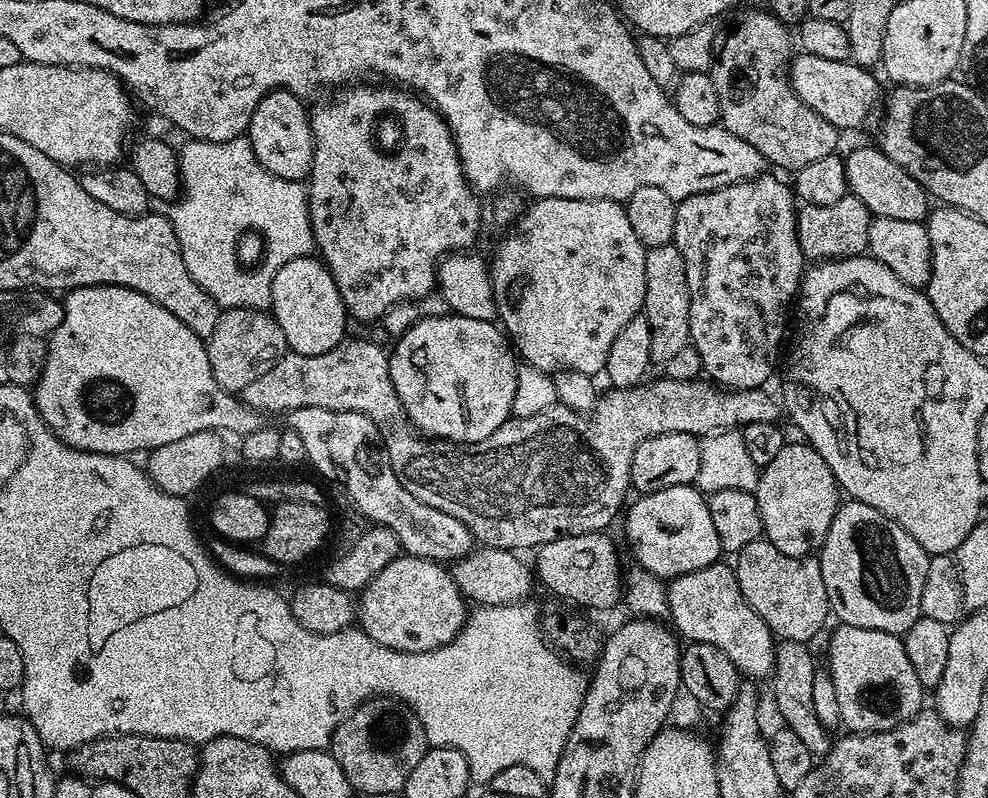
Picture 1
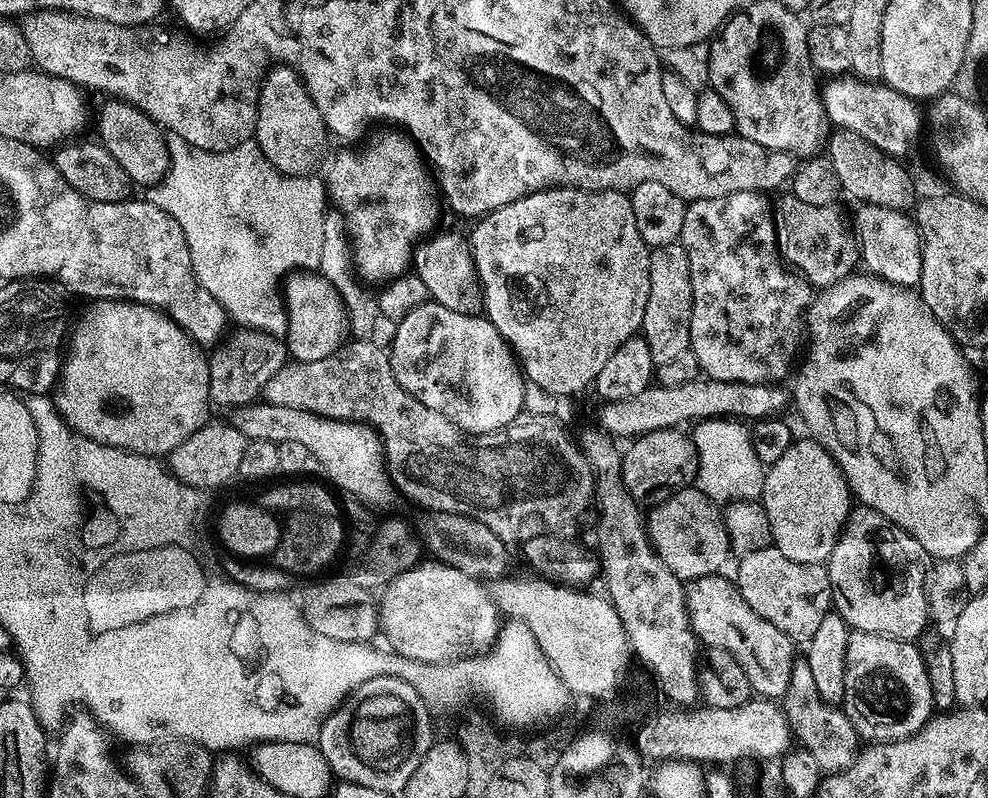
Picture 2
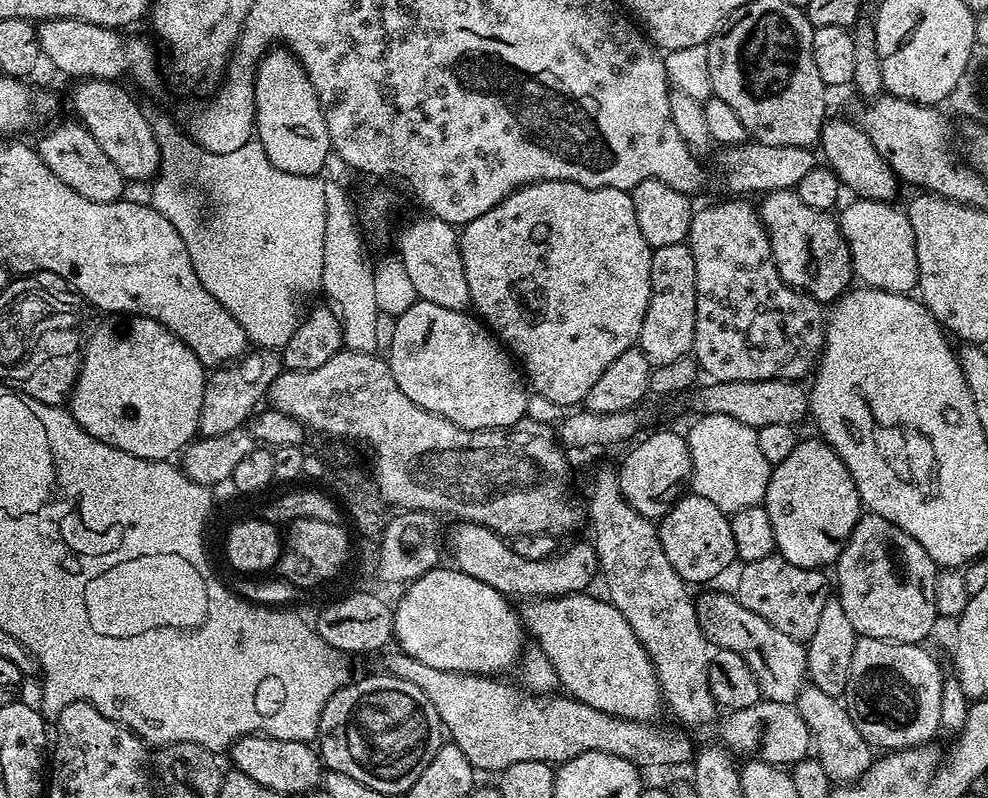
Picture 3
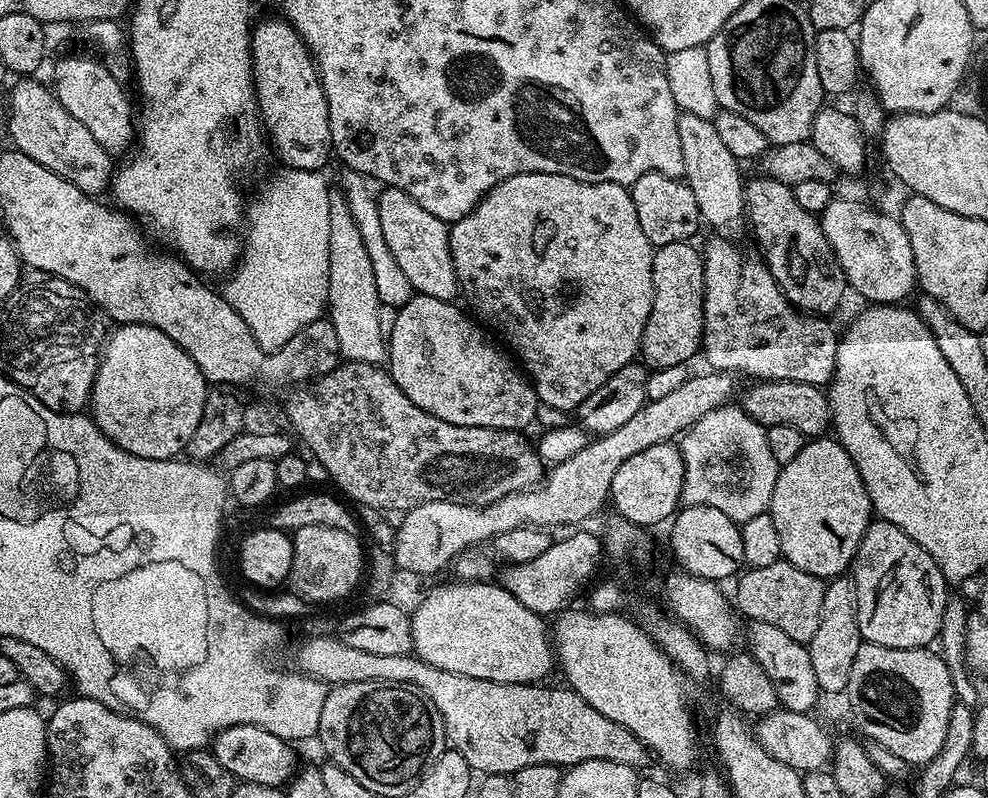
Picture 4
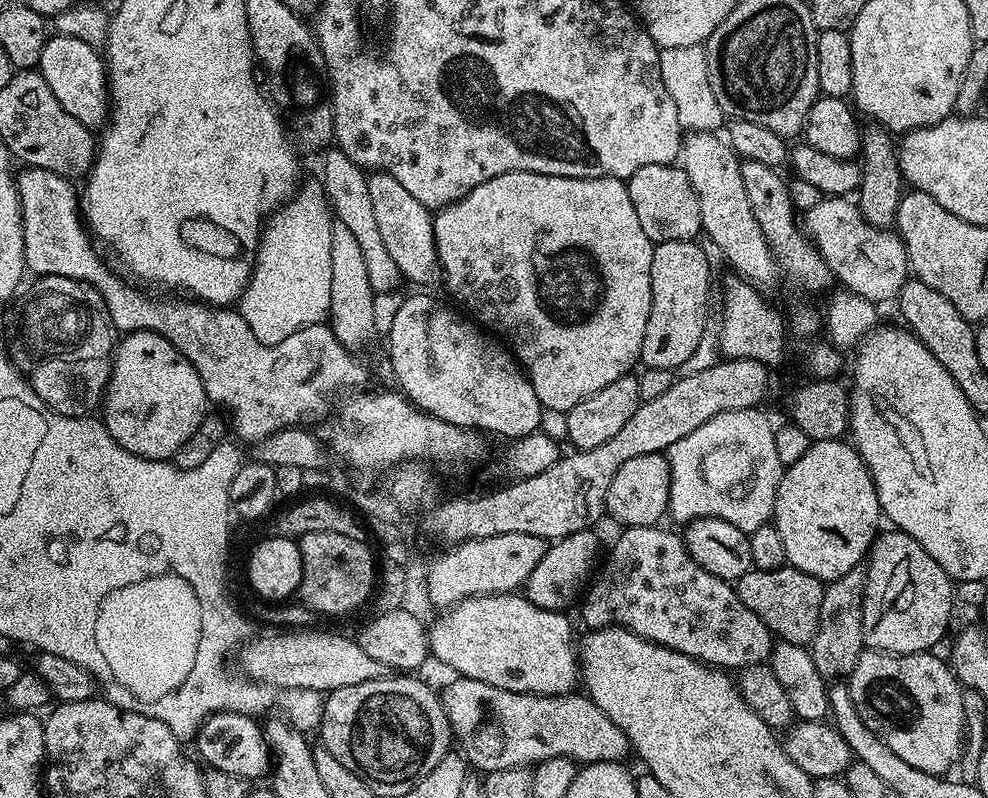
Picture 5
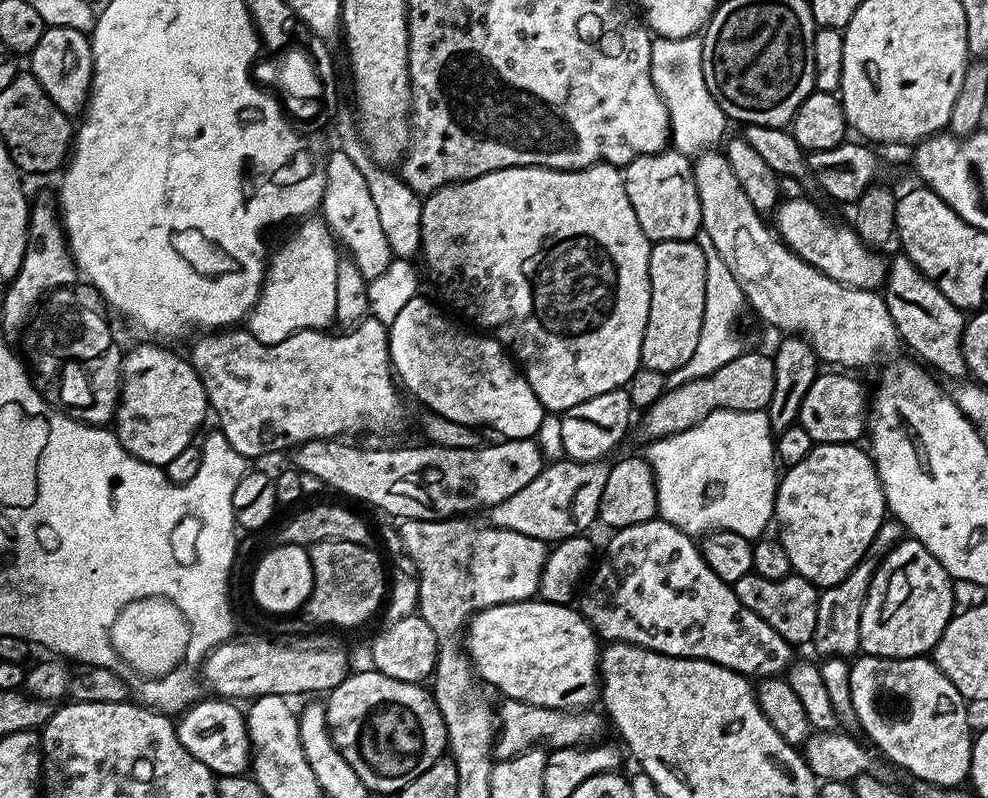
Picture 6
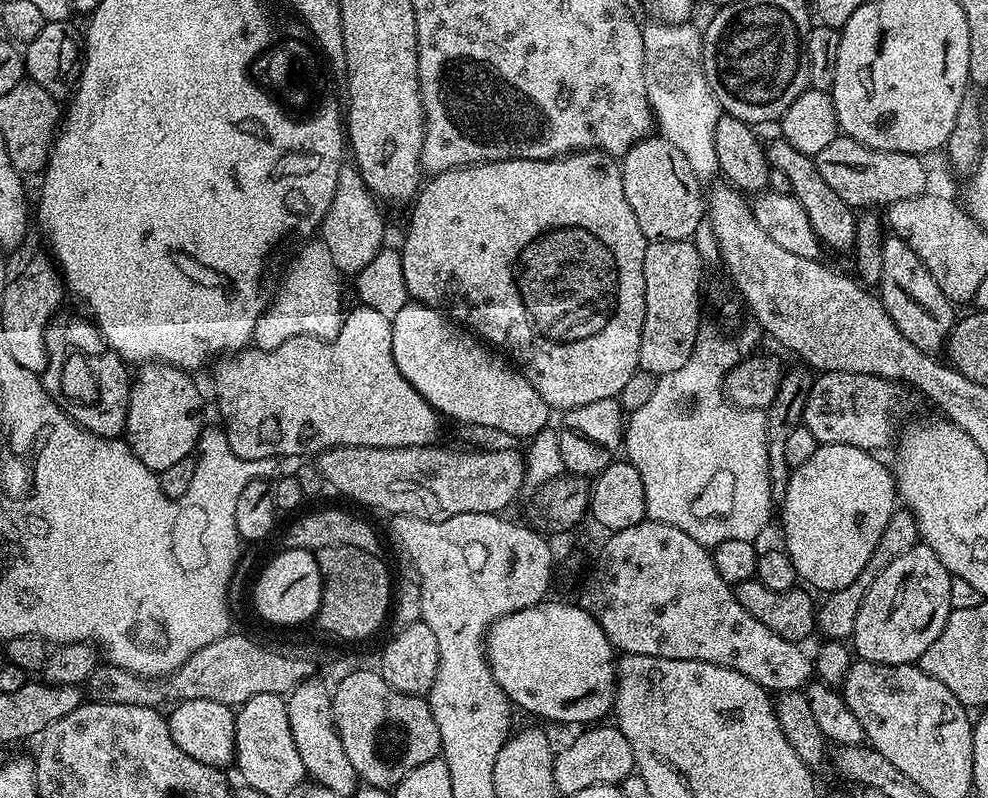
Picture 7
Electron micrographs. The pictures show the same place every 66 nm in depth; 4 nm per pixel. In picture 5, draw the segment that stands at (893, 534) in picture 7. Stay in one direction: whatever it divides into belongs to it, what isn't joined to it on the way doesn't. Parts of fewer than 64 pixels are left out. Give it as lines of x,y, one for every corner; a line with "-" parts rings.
859,567
842,574
842,578
827,581
822,594
822,614
818,618
818,630
810,645
814,666
818,666
818,674
822,674
825,678
851,676
858,658
866,651
864,643
865,579
865,569

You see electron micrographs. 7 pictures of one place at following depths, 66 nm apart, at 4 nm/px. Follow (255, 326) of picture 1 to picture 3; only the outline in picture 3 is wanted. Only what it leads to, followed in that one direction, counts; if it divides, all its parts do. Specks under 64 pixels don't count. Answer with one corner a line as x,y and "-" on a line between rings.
259,347
245,351
239,360
231,364
217,367
213,371
216,373
212,377
209,375
202,384
199,435
221,436
241,427
257,411
256,403
267,397
268,388
274,382
274,378
278,378
280,371
282,371
281,353
270,348

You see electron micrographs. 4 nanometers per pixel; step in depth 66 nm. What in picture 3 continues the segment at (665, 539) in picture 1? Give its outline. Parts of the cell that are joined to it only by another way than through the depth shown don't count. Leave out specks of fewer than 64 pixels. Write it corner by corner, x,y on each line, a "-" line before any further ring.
695,494
681,495
680,499
668,509
665,516
658,521
658,531
662,550
670,560
670,566
678,573
688,586
704,584
707,580
716,580
732,563
737,563
736,547
734,546
734,534
732,533
731,519
714,502

